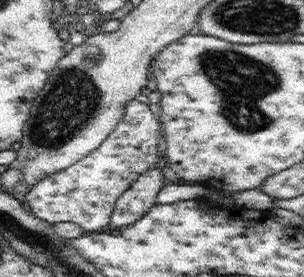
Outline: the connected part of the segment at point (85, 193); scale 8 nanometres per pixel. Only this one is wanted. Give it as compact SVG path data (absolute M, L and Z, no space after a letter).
M128 101L125 115L102 145L72 166L47 176L26 194L25 202L36 218L50 224L74 222L86 234L108 230L116 201L152 165L158 162L161 121L148 105Z

